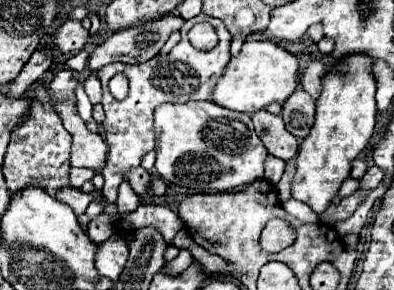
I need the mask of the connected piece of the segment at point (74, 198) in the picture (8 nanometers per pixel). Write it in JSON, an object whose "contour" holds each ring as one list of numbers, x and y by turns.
{"contour":[[64,187,64,189,60,189,60,191,56,193,56,199,68,203,68,205,74,209,76,215,82,215,82,213,86,211,88,203,92,201,92,195,86,195,86,193,82,193,82,191,78,191,78,189,72,189,72,187]]}

